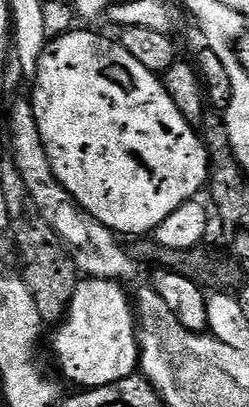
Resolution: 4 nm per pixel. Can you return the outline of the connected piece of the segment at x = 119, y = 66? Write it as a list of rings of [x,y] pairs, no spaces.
[[[81,29],[51,38],[40,57],[38,75],[32,80],[32,87],[34,87],[32,102],[36,113],[36,125],[40,125],[40,137],[44,141],[44,149],[48,149],[48,161],[52,161],[52,173],[56,173],[60,185],[64,185],[64,189],[72,193],[74,200],[85,211],[92,213],[96,221],[100,221],[111,231],[122,237],[125,235],[130,235],[129,237],[145,236],[147,233],[154,232],[160,225],[160,221],[164,221],[164,217],[180,209],[180,205],[197,200],[201,196],[198,195],[201,191],[203,194],[210,177],[210,158],[206,152],[203,136],[201,134],[198,136],[192,124],[184,121],[180,109],[176,109],[176,101],[168,97],[161,78],[140,65],[136,58],[122,47],[121,42],[114,40],[113,43],[112,40],[105,39],[104,36],[97,35],[94,31],[81,31]]]

